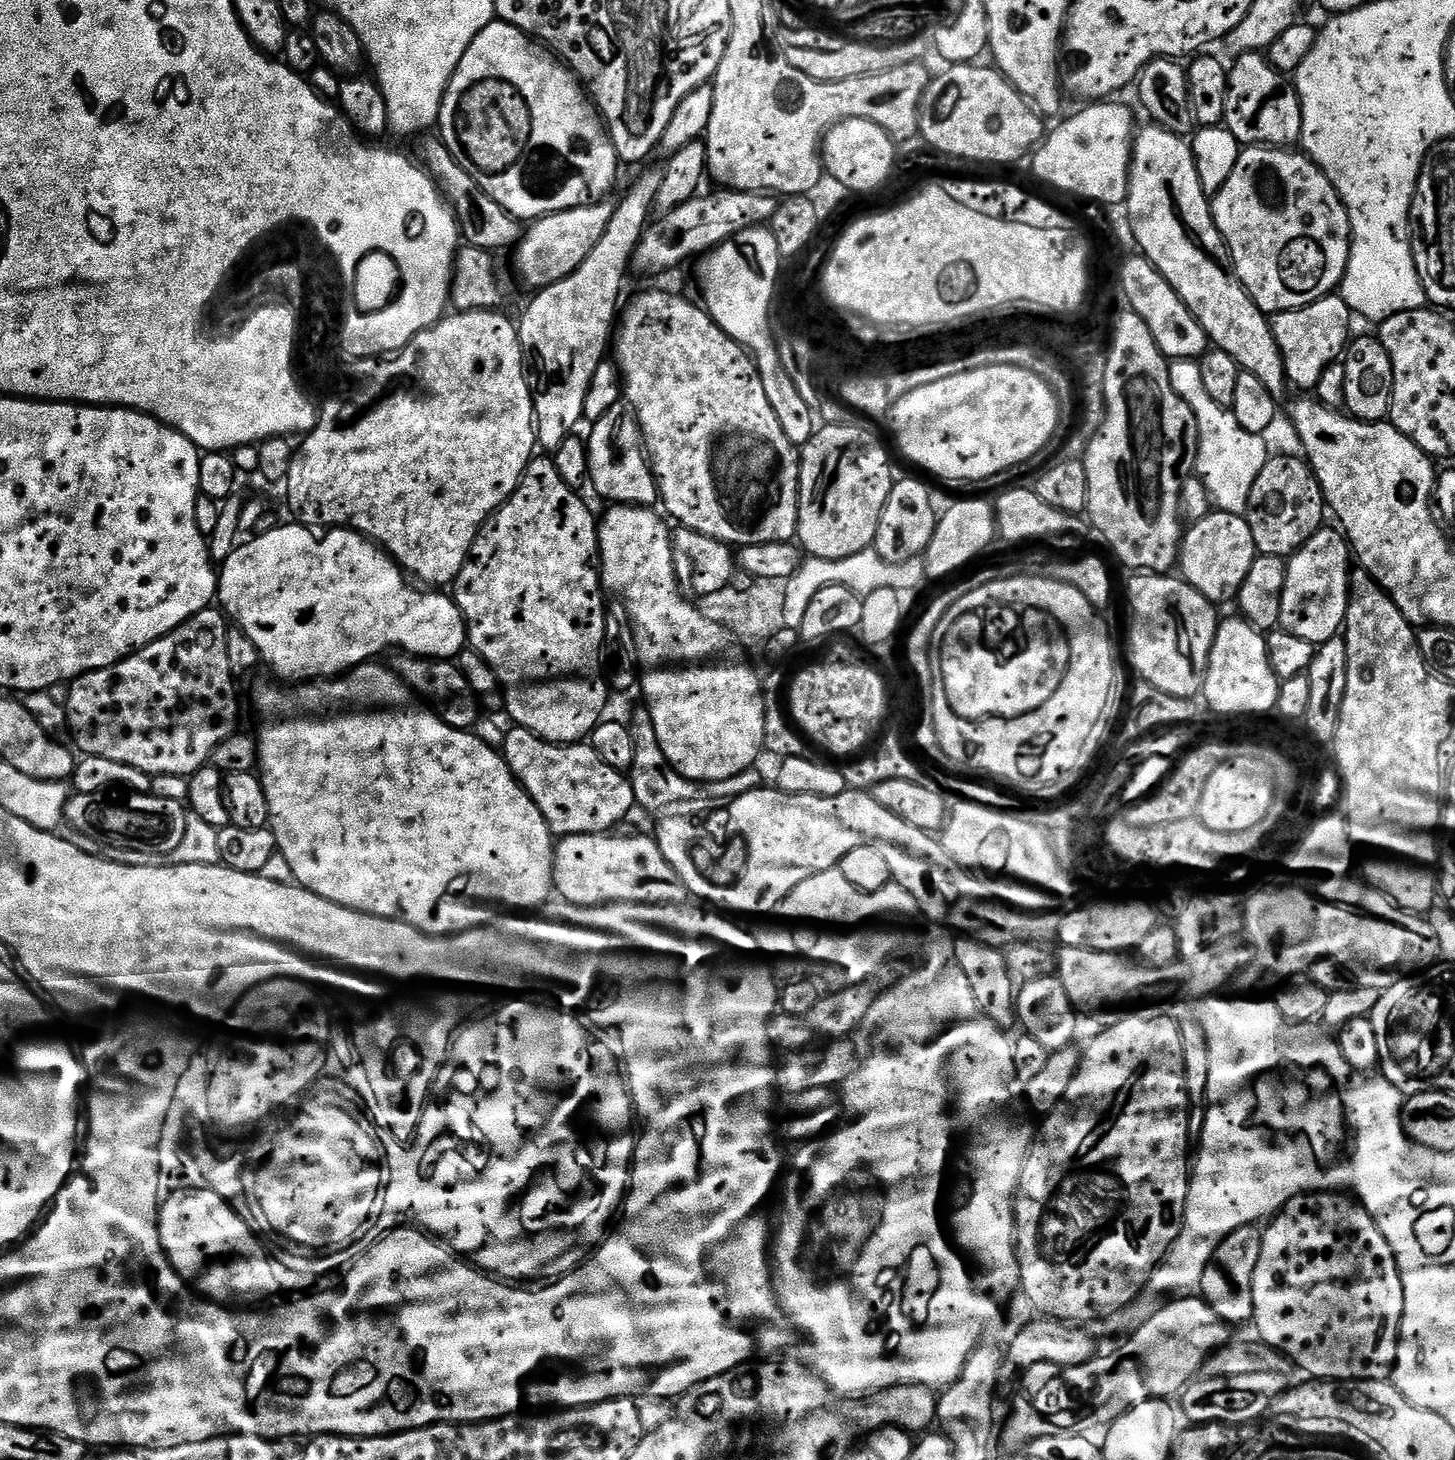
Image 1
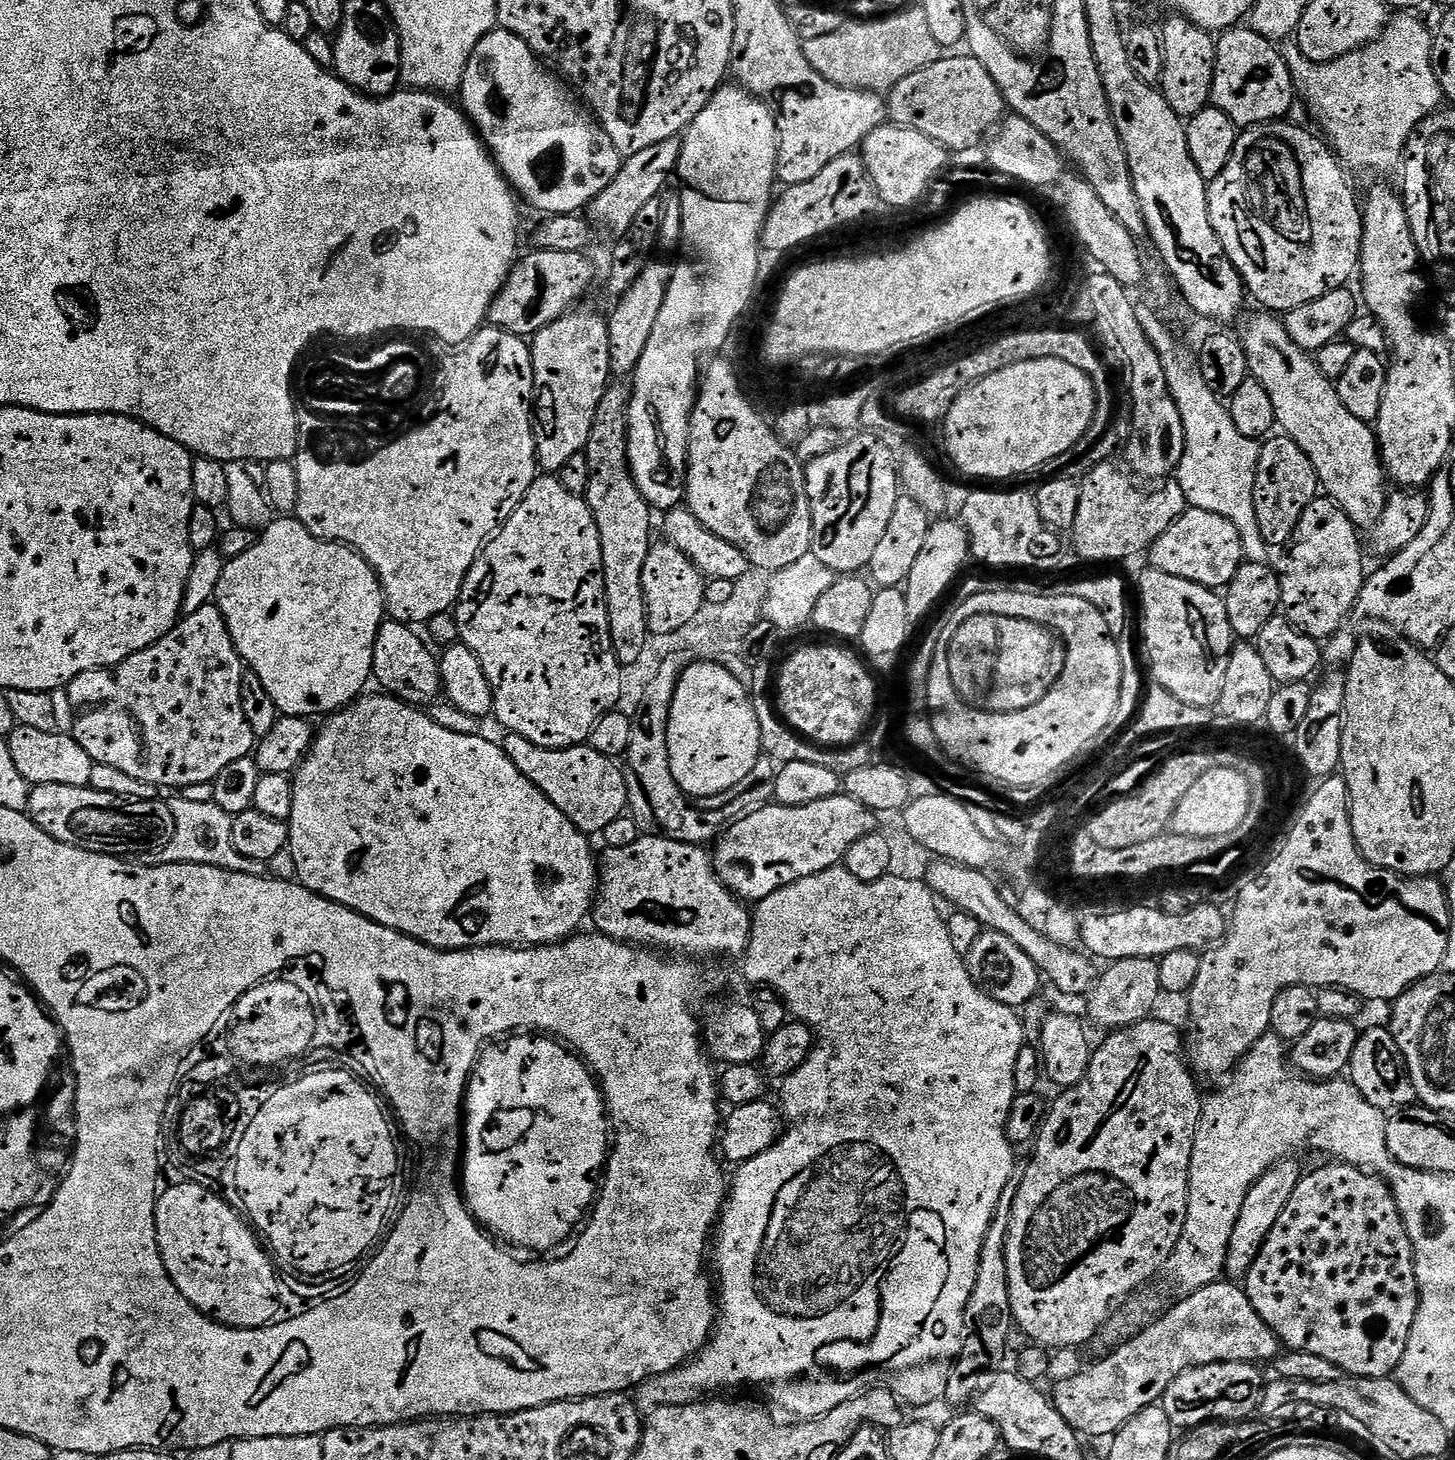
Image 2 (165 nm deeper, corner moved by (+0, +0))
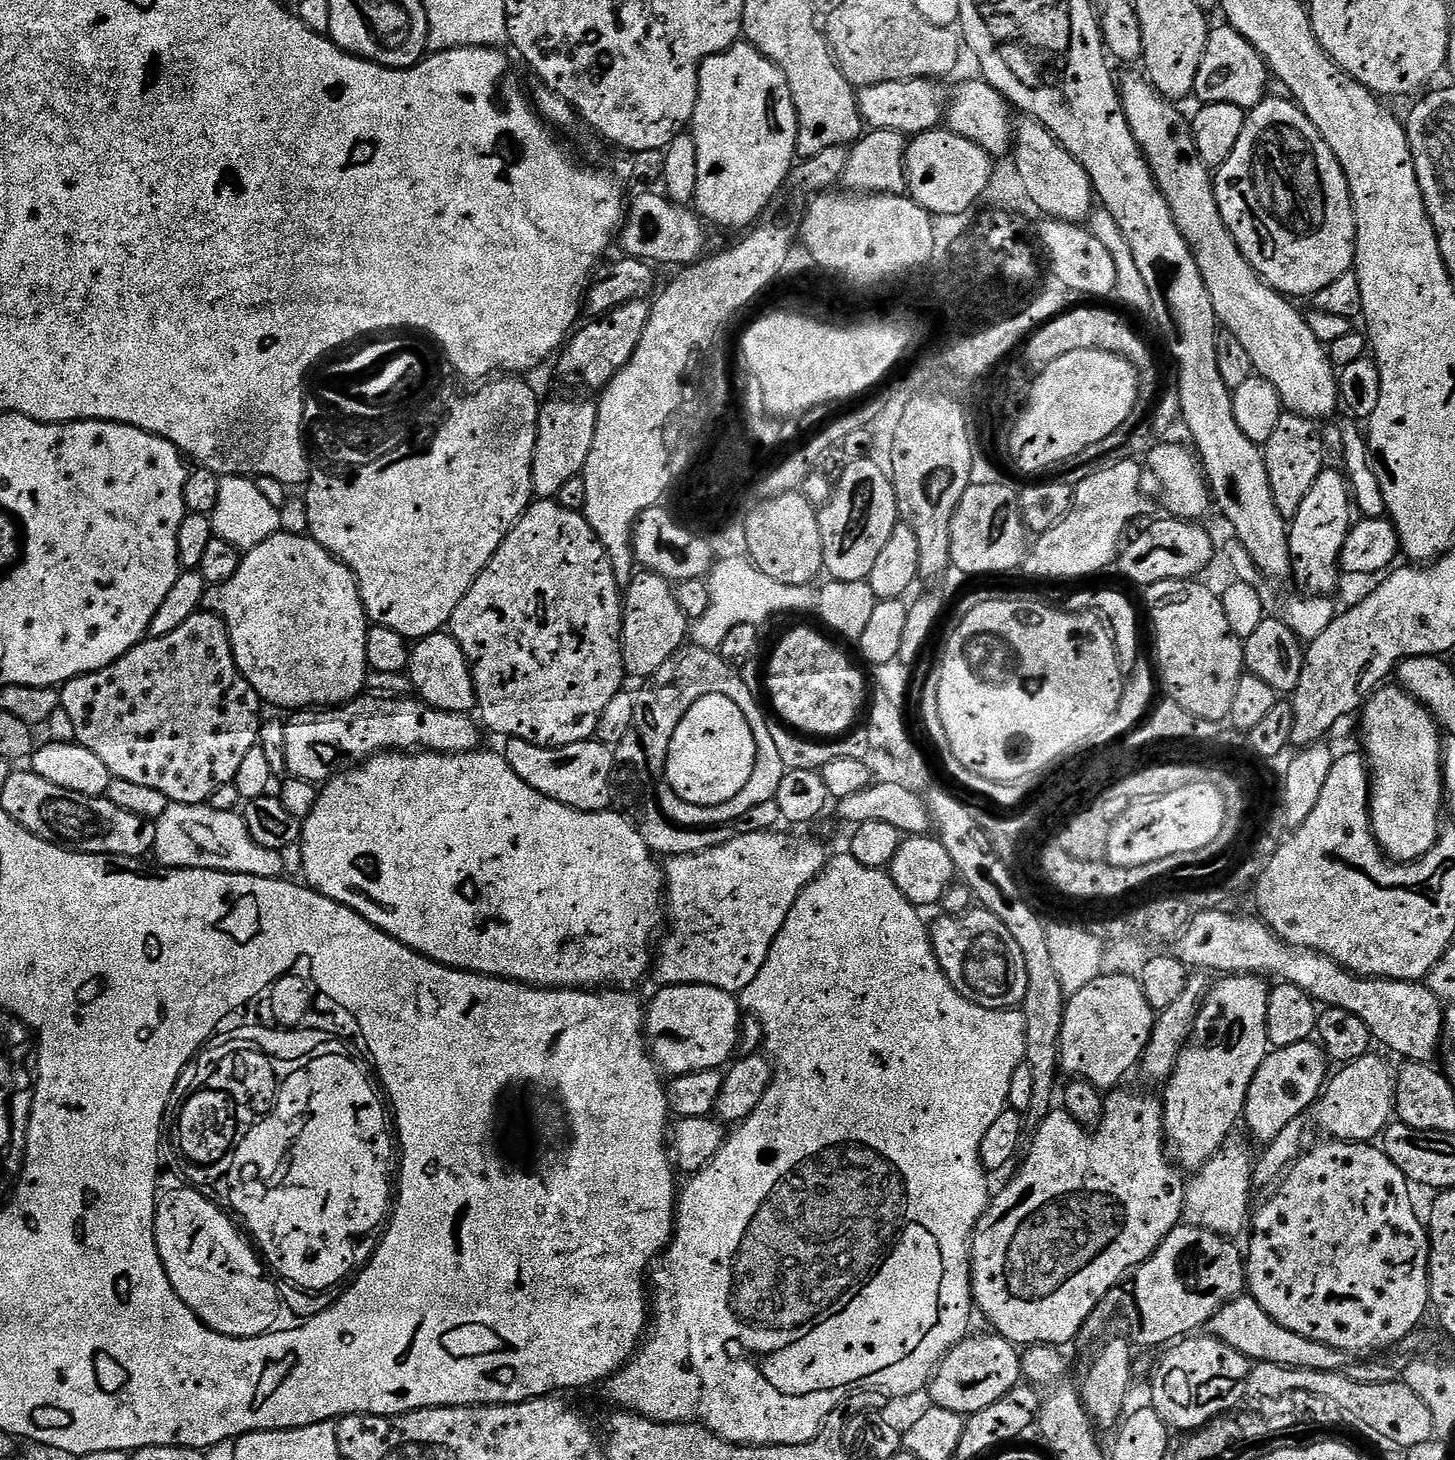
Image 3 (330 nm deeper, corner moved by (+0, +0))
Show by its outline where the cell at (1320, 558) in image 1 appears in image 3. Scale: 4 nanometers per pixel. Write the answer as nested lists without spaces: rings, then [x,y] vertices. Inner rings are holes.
[[[1332,466],[1325,467],[1324,471],[1318,474],[1314,486],[1310,486],[1310,494],[1306,494],[1302,506],[1298,506],[1298,514],[1290,521],[1288,529],[1292,559],[1291,579],[1296,580],[1305,597],[1331,597],[1337,591],[1342,575],[1340,571],[1342,546],[1353,523],[1354,505],[1347,479],[1343,471],[1336,469],[1335,472]]]

